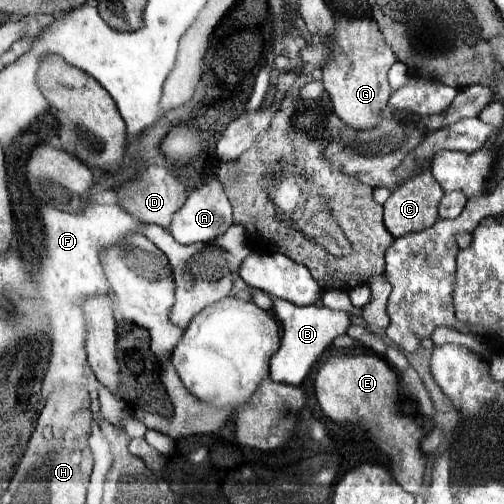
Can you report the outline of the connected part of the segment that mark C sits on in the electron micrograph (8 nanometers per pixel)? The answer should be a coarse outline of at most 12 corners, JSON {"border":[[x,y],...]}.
{"border":[[427,166],[391,192],[385,228],[393,238],[437,220],[443,188]]}

